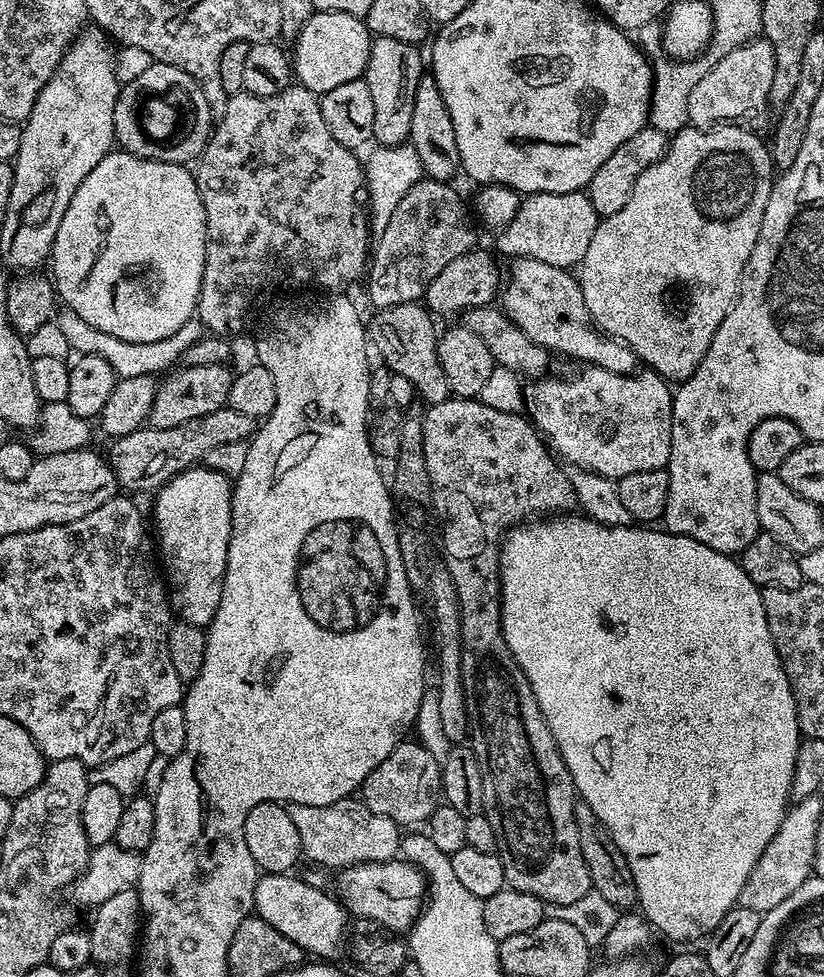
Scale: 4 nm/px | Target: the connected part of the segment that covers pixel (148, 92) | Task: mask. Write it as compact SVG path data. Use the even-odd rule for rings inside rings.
M153 61L149 69L132 82L121 87L114 108L114 130L117 145L136 157L187 165L198 160L212 135L214 112L211 99L202 92L198 82L186 71L169 63Z

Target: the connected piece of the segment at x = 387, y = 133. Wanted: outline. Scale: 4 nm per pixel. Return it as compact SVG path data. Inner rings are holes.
M378 36L370 46L368 69L363 79L370 86L374 101L374 134L372 140L380 146L403 144L410 134L410 122L414 115L414 94L418 82L426 75L426 60L420 57L421 49L414 44L398 42L398 38Z

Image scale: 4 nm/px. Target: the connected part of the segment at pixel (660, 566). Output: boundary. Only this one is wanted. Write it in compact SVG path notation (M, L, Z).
M556 514L551 518L536 518L531 522L521 522L505 535L504 542L500 546L500 621L502 622L502 634L506 638L506 646L510 646L510 654L518 662L522 674L530 682L534 690L534 698L550 726L550 734L558 742L558 750L566 762L566 770L570 770L572 781L576 787L576 795L610 830L614 838L614 846L622 850L622 858L630 866L630 874L634 874L634 886L636 887L636 904L648 924L658 933L661 932L668 940L700 940L712 935L712 931L726 918L731 908L737 907L742 886L746 886L746 878L750 878L750 870L762 858L762 850L770 846L770 838L778 834L778 826L782 826L782 818L790 807L792 794L792 779L794 778L794 766L798 758L798 746L802 739L802 733L798 726L798 710L794 702L792 687L788 681L788 675L784 669L778 650L774 646L774 638L770 638L770 626L766 622L766 610L762 606L760 597L761 589L756 587L755 582L742 570L742 566L731 556L722 554L718 550L710 550L710 546L702 546L702 542L694 542L694 538L675 536L672 532L661 530L656 526L606 526L597 520L592 520L587 514Z

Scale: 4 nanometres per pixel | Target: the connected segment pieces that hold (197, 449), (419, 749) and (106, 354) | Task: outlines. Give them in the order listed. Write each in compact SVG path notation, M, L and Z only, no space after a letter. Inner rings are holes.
M225 406L214 410L214 414L202 414L202 418L182 422L182 426L139 428L134 430L134 434L126 434L111 441L110 463L116 475L116 483L121 489L129 488L124 489L129 493L151 493L153 490L159 490L179 472L185 472L186 469L203 462L210 450L229 442L248 440L257 427L257 421L252 420L250 414L242 414Z
M402 742L392 751L390 758L386 758L386 762L378 762L378 766L370 770L358 789L358 796L365 806L374 810L374 814L383 814L395 824L423 825L442 800L441 761L436 760L434 754L430 754L430 750L426 750L419 742L408 743Z
M67 310L61 311L55 317L54 323L62 330L69 349L73 353L76 352L80 356L106 358L106 362L114 366L119 378L138 378L165 373L183 357L185 350L194 346L194 342L198 342L206 334L204 324L198 318L186 321L179 330L174 330L174 334L170 334L170 338L162 338L158 342L122 342L122 338L114 338L114 334L97 330L95 326L90 326L90 322L85 322L83 318L78 318L78 314Z

